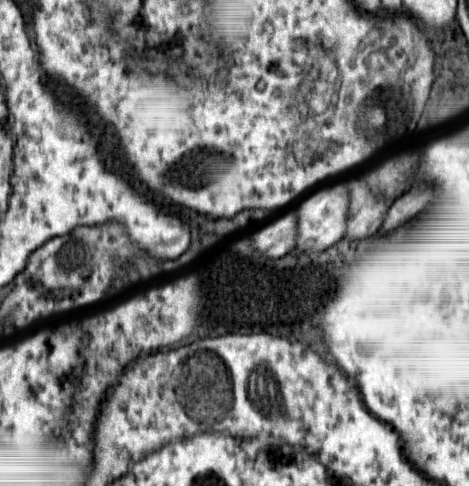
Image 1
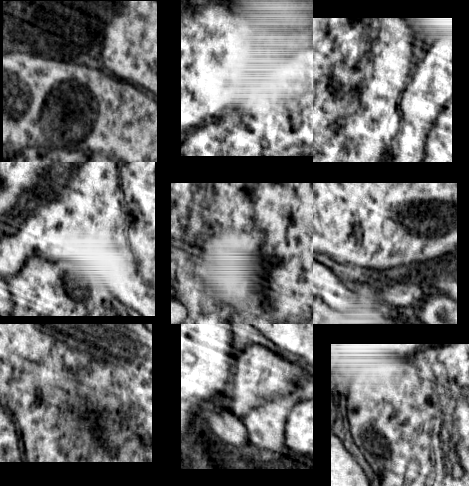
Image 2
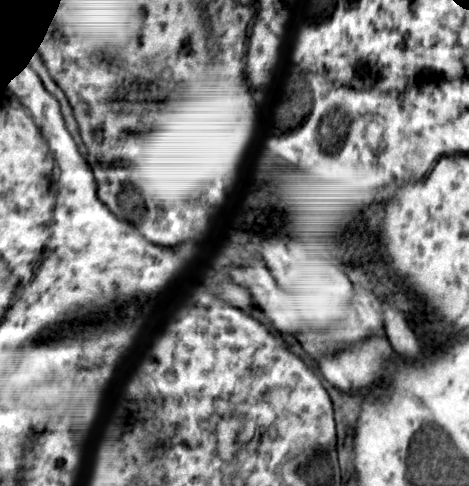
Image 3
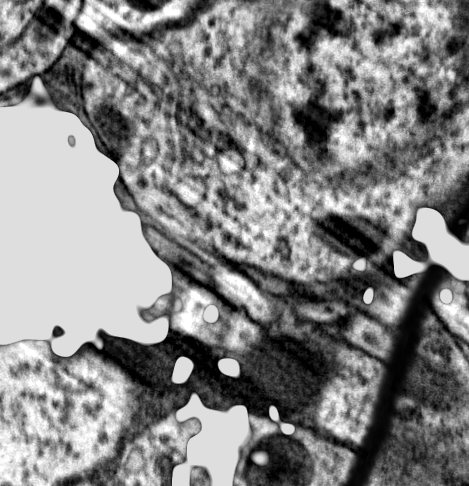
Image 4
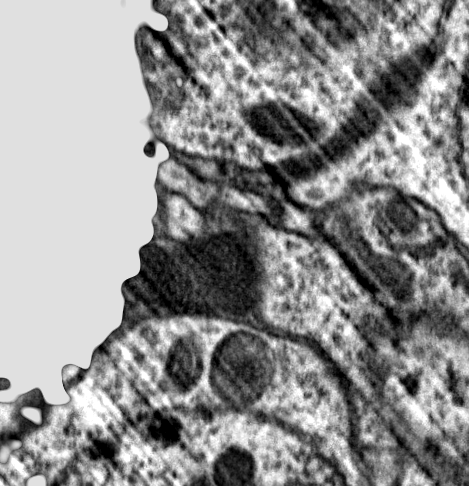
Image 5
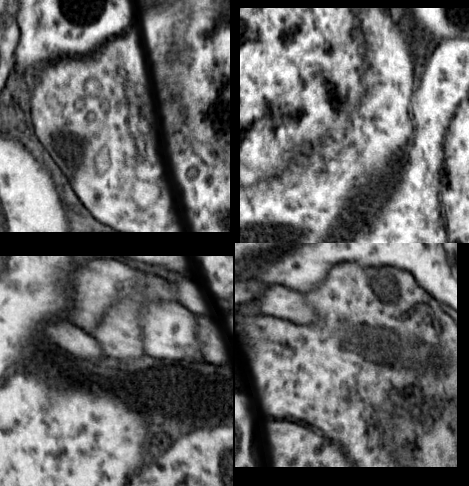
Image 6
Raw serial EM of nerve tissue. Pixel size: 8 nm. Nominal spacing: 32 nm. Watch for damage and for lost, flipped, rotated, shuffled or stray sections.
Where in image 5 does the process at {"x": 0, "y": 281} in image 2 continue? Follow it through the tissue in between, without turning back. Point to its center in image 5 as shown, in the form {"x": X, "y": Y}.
{"x": 303, "y": 221}

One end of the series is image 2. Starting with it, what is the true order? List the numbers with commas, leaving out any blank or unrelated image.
2, 4, 6, 3, 5, 1

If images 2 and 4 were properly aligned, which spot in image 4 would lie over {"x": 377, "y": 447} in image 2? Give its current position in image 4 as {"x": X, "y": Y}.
{"x": 111, "y": 124}

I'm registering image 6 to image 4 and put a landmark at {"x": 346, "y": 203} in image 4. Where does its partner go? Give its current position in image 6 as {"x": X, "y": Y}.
{"x": 264, "y": 210}

